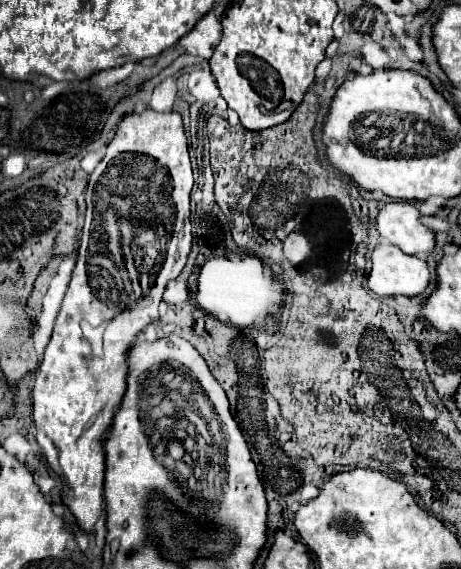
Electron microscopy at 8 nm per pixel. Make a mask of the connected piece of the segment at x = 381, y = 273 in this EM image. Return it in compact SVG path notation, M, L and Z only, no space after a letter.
M378 245L372 253L372 271L368 287L374 295L406 295L416 297L424 293L430 283L430 271L424 259L406 255L394 245Z

